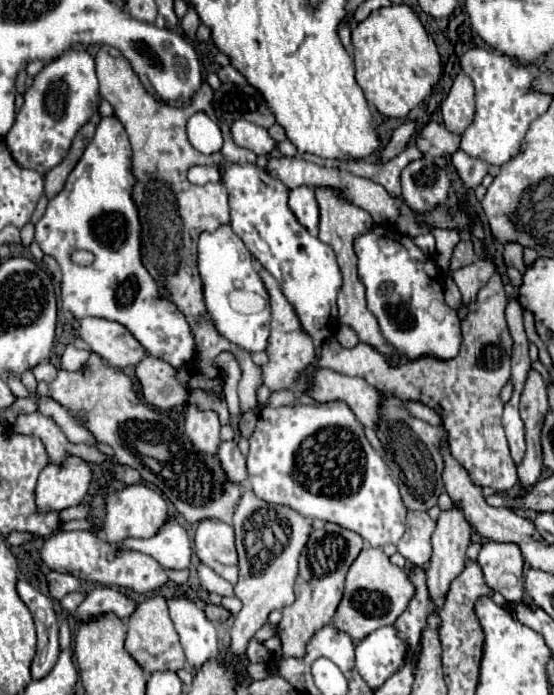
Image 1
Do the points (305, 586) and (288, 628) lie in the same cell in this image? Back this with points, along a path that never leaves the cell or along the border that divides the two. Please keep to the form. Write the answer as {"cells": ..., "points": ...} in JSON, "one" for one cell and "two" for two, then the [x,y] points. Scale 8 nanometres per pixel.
{"cells":"one","points":[[295,617],[293,629]]}

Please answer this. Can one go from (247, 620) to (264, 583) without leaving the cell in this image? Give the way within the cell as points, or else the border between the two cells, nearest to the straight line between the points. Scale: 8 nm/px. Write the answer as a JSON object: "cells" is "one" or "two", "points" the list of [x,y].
{"cells":"one","points":[[255,601]]}

